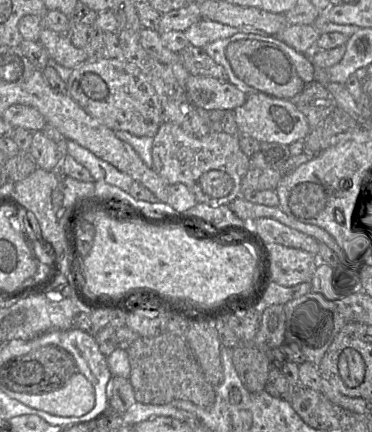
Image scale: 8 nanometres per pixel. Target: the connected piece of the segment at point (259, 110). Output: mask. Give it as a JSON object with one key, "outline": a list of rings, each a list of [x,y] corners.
{"outline":[[[262,92],[248,94],[245,103],[234,109],[234,115],[239,135],[247,135],[260,143],[290,145],[297,140],[304,140],[310,131],[306,117],[294,100],[276,98]]]}

